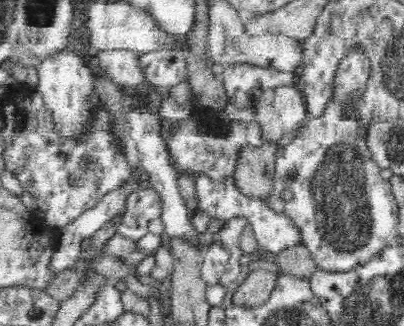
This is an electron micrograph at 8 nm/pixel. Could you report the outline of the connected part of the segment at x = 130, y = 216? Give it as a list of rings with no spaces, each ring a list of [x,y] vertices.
[[[152,188],[132,189],[125,194],[125,212],[118,232],[132,240],[140,240],[148,234],[148,222],[161,216],[161,198]]]

